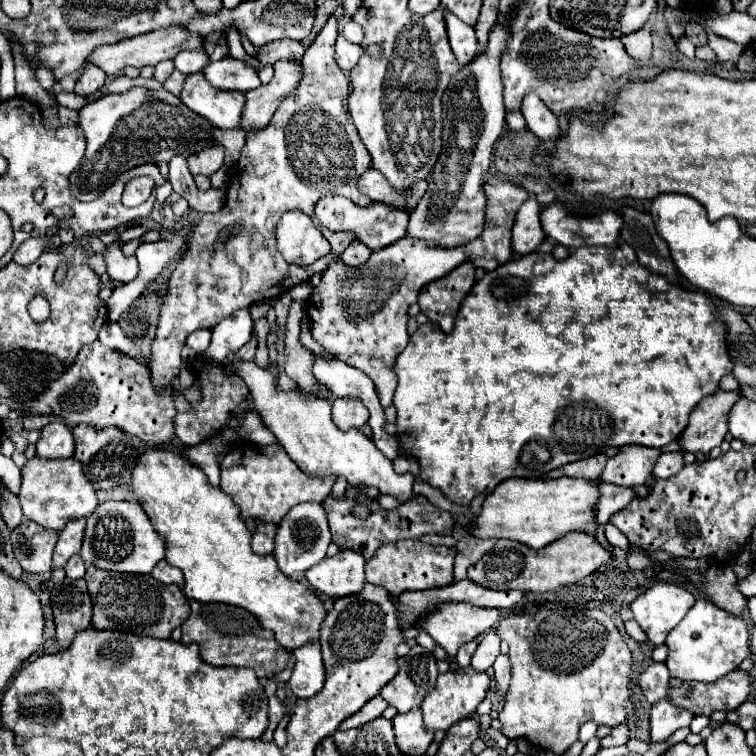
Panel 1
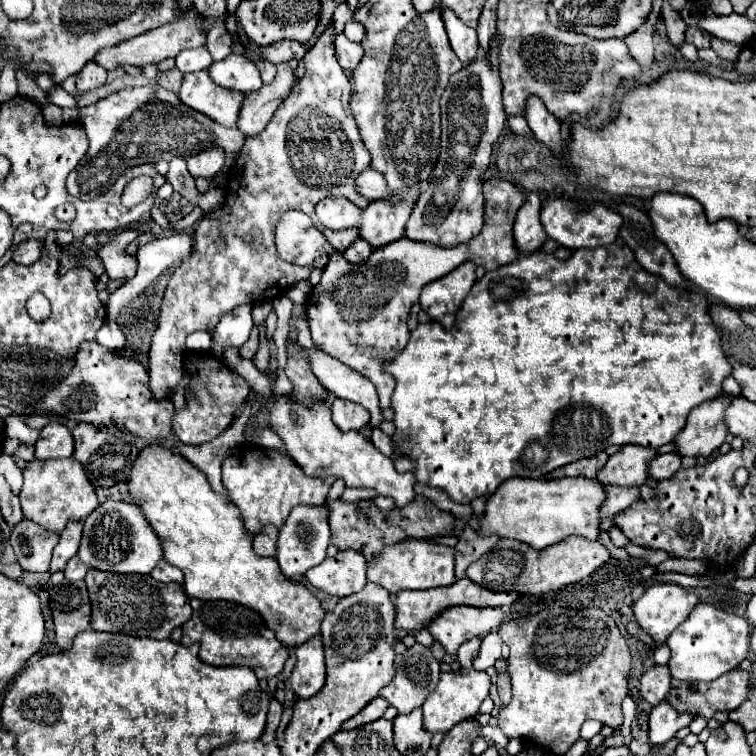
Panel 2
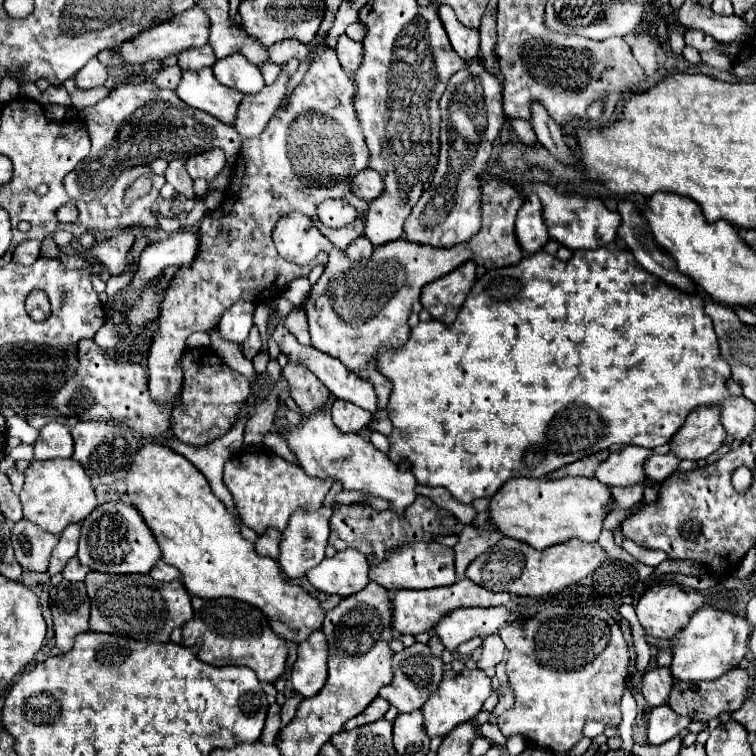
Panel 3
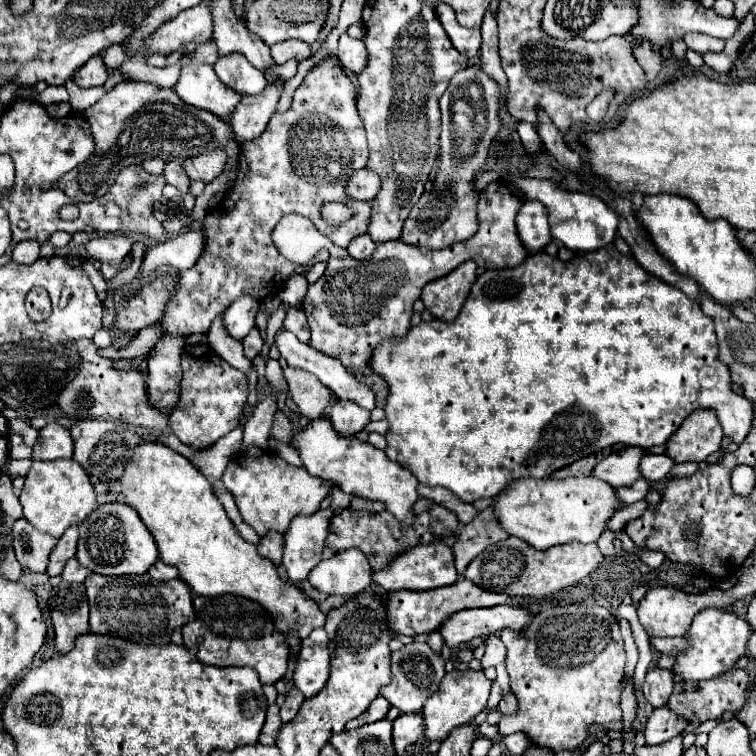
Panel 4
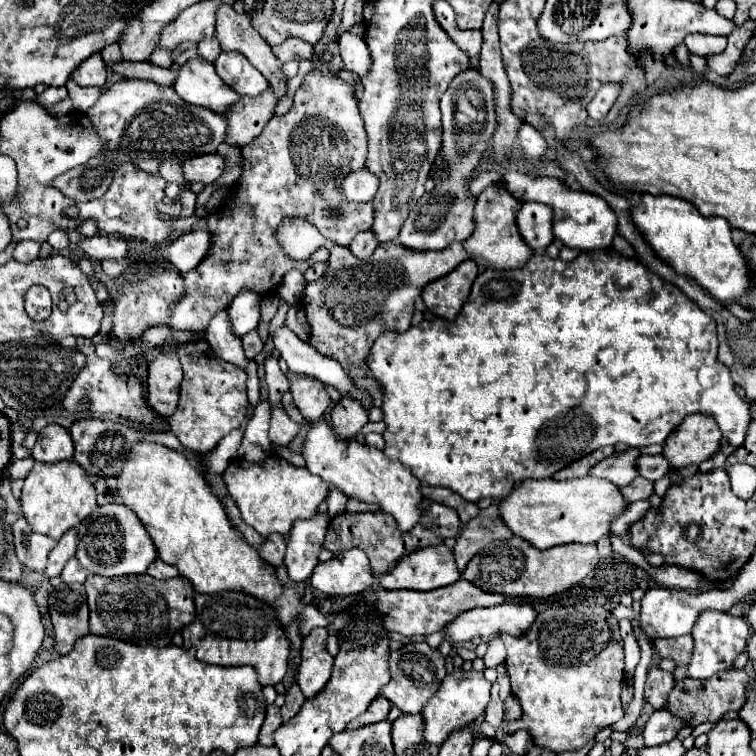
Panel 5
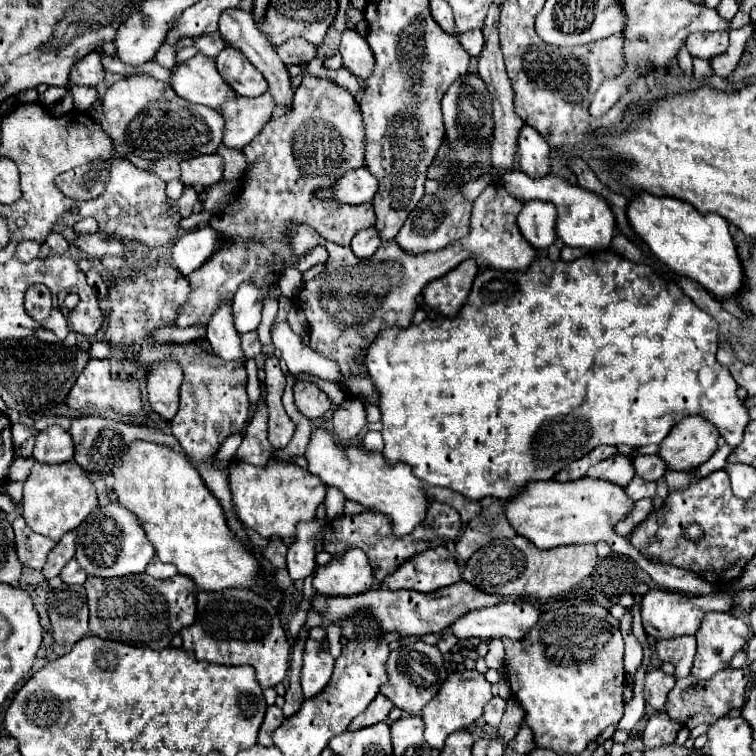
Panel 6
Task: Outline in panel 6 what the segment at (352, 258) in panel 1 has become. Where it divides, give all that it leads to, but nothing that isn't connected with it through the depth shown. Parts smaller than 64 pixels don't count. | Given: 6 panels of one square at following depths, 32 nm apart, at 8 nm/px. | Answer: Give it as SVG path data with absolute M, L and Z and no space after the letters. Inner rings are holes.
M372 226L372 228L366 228L366 230L360 230L354 238L352 238L352 252L358 256L358 258L370 258L378 248L380 248L382 240L380 240L380 234L378 230Z

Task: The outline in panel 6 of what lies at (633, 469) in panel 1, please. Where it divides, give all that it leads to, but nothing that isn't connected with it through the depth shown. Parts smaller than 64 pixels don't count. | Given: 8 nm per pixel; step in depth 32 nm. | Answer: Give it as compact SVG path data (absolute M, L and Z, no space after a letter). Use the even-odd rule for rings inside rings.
M616 454L608 460L602 460L600 464L592 466L586 476L590 478L600 478L600 480L608 480L608 482L614 482L618 486L626 486L632 478L634 478L634 472L632 472L632 460L628 456L622 456L622 454Z

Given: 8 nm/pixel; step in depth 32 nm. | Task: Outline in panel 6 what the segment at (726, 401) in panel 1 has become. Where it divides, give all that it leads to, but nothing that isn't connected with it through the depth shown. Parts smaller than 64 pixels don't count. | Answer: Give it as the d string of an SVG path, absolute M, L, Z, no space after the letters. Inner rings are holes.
M686 416L664 438L658 456L670 470L694 470L714 454L718 436L714 424L700 420L700 416Z

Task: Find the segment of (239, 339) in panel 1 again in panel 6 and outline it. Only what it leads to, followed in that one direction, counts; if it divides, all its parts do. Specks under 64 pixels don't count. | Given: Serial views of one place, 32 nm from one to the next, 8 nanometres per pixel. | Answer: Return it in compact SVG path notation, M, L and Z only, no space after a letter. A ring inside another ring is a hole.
M254 282L240 284L232 298L234 324L238 334L256 330L262 320L262 302L266 298L280 298L280 286L256 286Z

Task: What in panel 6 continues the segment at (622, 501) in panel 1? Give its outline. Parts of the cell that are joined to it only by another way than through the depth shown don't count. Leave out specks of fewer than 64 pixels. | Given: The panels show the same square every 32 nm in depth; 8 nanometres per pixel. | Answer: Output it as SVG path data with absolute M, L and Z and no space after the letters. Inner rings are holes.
M634 476L634 480L626 486L628 496L632 496L632 500L642 500L642 498L654 498L656 496L656 482L646 482L640 480L640 476Z

